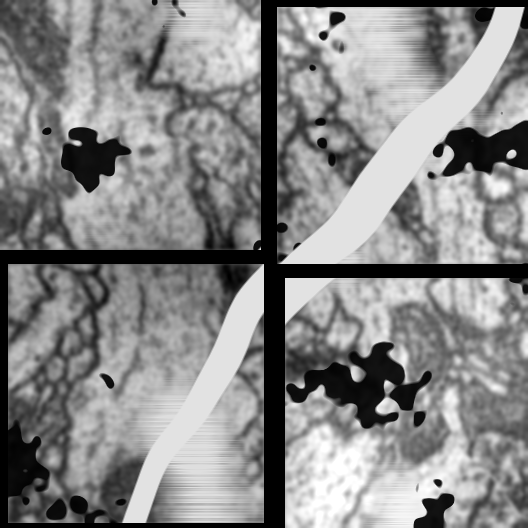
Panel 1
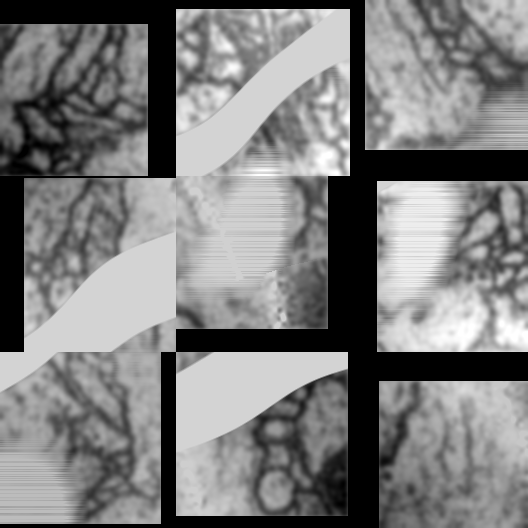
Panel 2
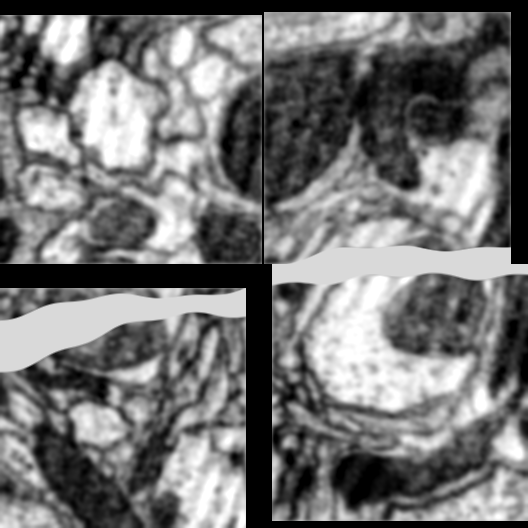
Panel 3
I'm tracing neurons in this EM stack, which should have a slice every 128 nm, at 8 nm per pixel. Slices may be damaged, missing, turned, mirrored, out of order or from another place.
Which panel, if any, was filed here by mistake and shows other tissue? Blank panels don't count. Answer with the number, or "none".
3

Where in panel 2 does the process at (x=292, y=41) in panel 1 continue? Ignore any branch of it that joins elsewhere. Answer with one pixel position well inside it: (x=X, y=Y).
(x=471, y=40)

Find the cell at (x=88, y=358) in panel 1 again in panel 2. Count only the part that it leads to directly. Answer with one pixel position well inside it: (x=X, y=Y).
(x=283, y=408)

